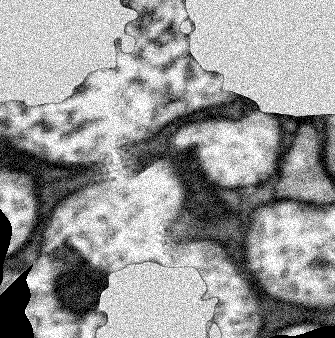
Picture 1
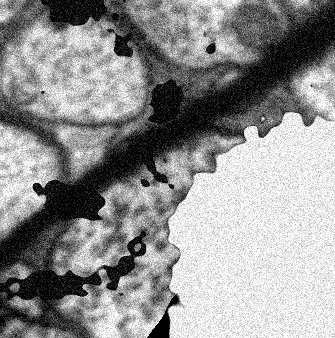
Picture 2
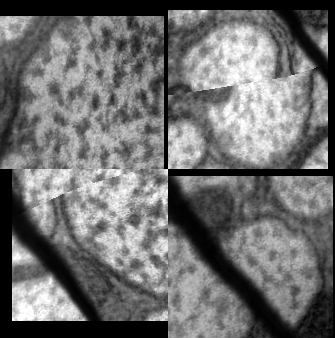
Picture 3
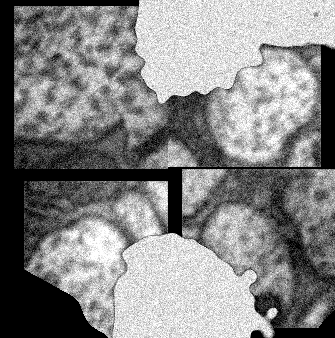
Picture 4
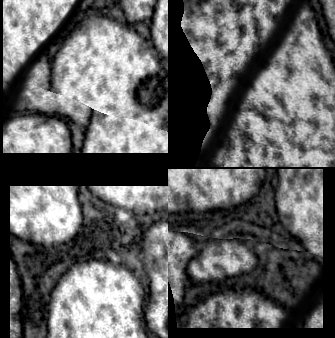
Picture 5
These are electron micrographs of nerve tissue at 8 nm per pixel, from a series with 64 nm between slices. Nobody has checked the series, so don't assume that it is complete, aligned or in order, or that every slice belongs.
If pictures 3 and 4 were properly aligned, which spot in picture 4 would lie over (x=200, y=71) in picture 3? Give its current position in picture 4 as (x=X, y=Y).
(x=266, y=281)

